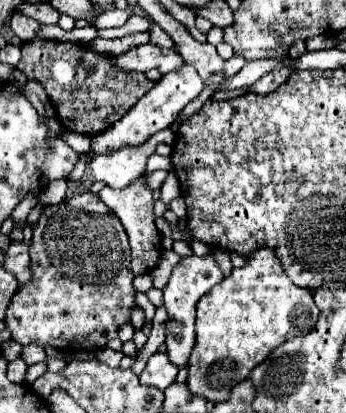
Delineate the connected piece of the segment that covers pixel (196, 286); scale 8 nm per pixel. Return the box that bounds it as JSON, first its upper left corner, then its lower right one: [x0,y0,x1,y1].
[163,256,223,366]

